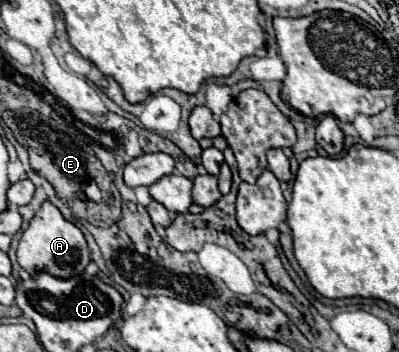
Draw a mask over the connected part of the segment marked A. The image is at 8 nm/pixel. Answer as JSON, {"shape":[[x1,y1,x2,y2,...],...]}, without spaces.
{"shape":[[44,202,20,238,18,262,30,274,34,274,36,268,42,268,58,278,70,278,84,272,86,264,90,262,90,250,80,228,68,222,52,202]]}

